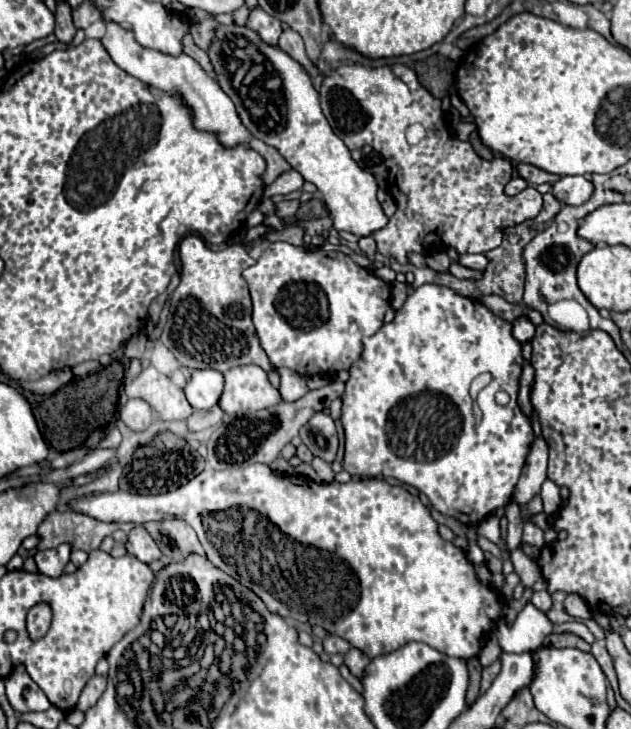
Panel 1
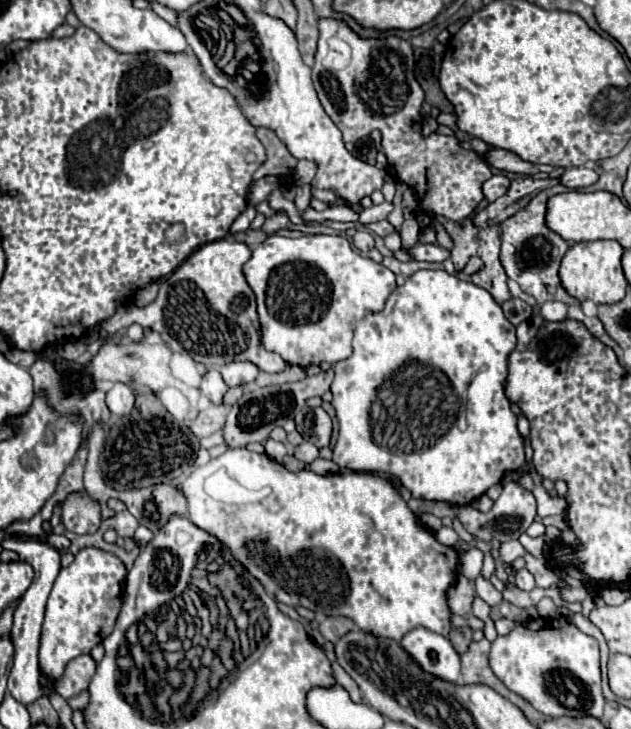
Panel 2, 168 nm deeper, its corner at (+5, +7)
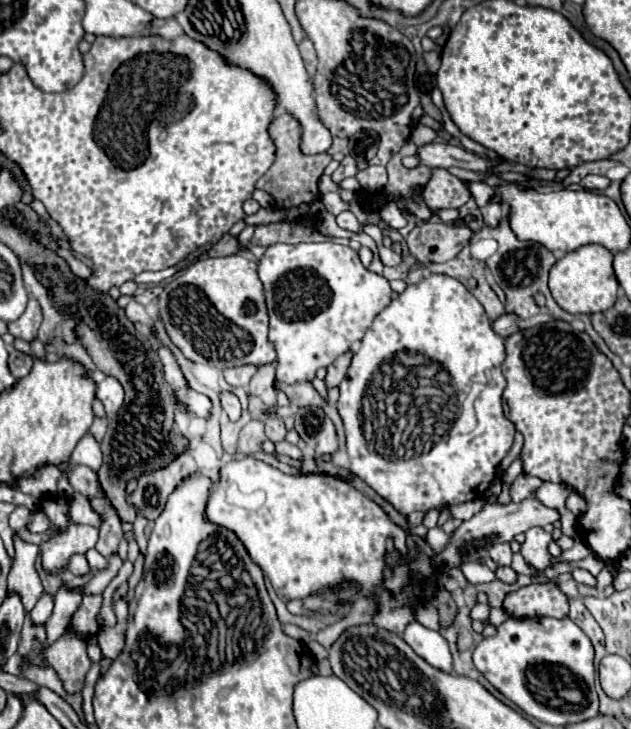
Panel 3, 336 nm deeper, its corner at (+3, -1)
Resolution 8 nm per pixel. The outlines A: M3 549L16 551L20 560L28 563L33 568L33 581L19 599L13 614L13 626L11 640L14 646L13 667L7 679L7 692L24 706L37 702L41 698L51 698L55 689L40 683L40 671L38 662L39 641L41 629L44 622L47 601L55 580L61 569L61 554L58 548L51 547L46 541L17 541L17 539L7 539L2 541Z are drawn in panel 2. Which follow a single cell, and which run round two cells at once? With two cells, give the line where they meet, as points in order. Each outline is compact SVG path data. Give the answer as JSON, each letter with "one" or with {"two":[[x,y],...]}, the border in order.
{"A":"one"}

